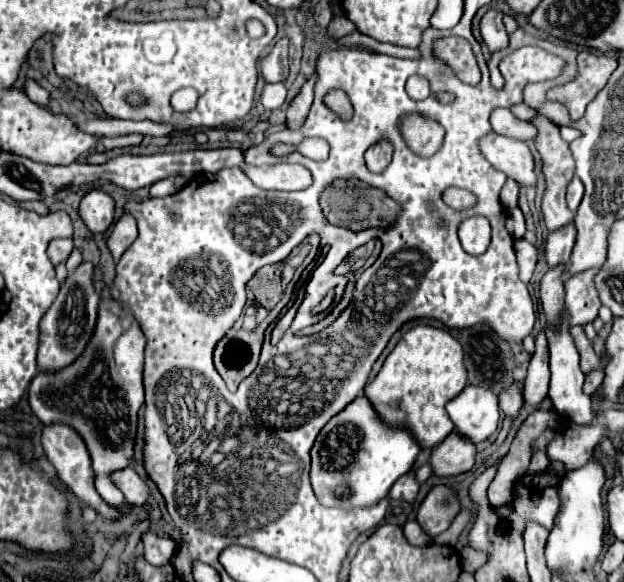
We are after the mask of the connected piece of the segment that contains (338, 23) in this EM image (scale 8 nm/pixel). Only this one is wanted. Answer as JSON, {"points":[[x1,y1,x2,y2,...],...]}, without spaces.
{"points":[[334,16,326,28,326,34,328,34,328,38,342,38,354,30,356,30,356,26,346,16]]}

